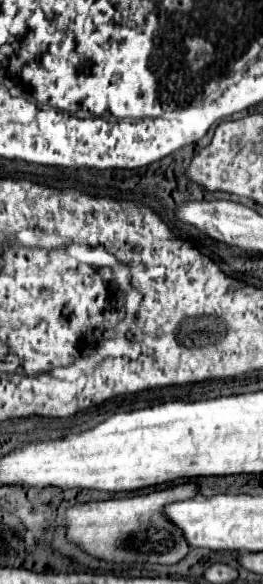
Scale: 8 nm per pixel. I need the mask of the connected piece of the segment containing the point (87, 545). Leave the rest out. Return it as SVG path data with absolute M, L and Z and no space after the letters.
M183 483L147 495L109 499L101 503L77 503L67 509L65 535L67 541L77 545L87 555L111 563L177 563L187 555L189 545L185 543L181 531L161 513L169 503L191 499L195 495L197 485Z

